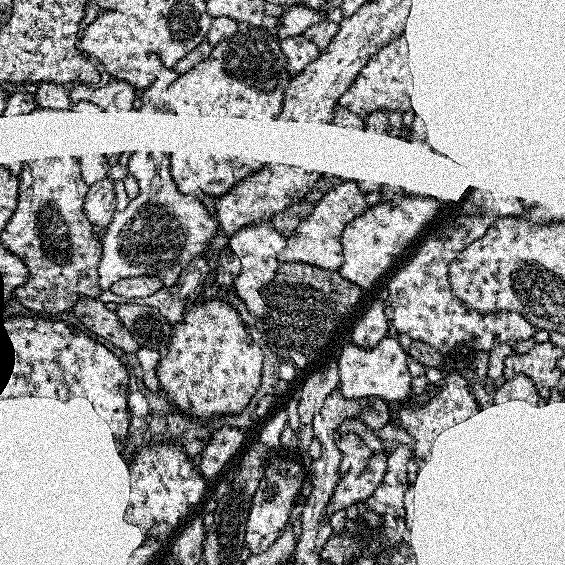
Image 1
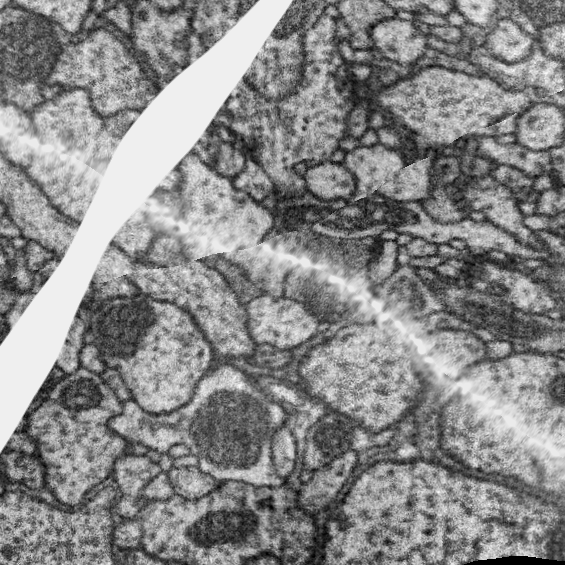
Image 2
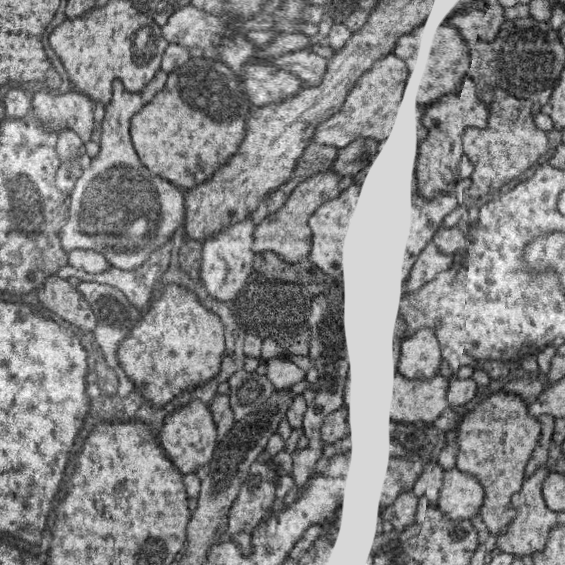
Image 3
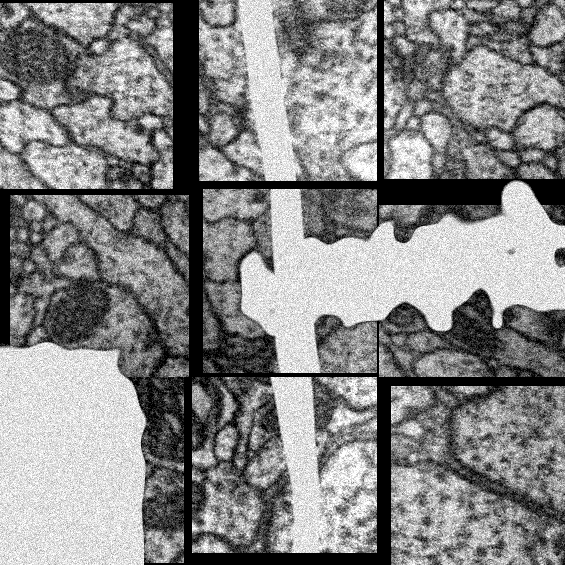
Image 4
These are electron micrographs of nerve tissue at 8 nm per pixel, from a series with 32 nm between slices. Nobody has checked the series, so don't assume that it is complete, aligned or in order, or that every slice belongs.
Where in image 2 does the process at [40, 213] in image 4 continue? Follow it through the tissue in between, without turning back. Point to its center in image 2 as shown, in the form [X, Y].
[5, 228]

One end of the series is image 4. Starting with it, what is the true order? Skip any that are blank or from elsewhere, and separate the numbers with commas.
4, 3, 2, 1

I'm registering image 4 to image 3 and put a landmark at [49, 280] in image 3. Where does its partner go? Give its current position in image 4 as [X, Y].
[247, 479]

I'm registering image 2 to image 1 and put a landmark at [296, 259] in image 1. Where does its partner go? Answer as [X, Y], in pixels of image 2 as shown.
[282, 280]

